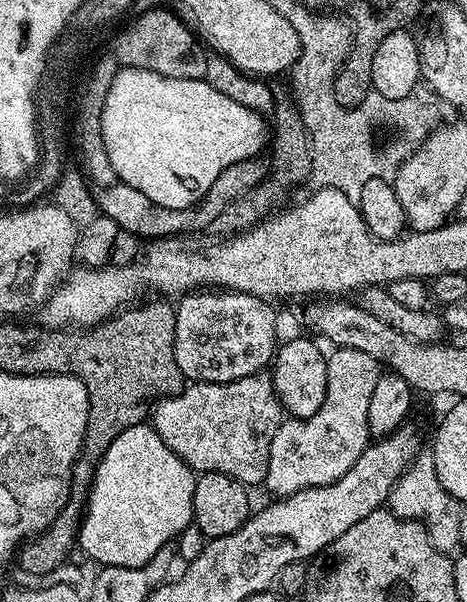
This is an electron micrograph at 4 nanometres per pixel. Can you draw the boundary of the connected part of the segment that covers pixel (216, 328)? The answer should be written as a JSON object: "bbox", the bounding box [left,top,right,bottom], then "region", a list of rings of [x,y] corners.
{"bbox":[173,290,277,384],"region":[[[195,290],[174,305],[173,354],[184,381],[224,384],[264,371],[277,351],[275,312],[261,296],[230,290]]]}

